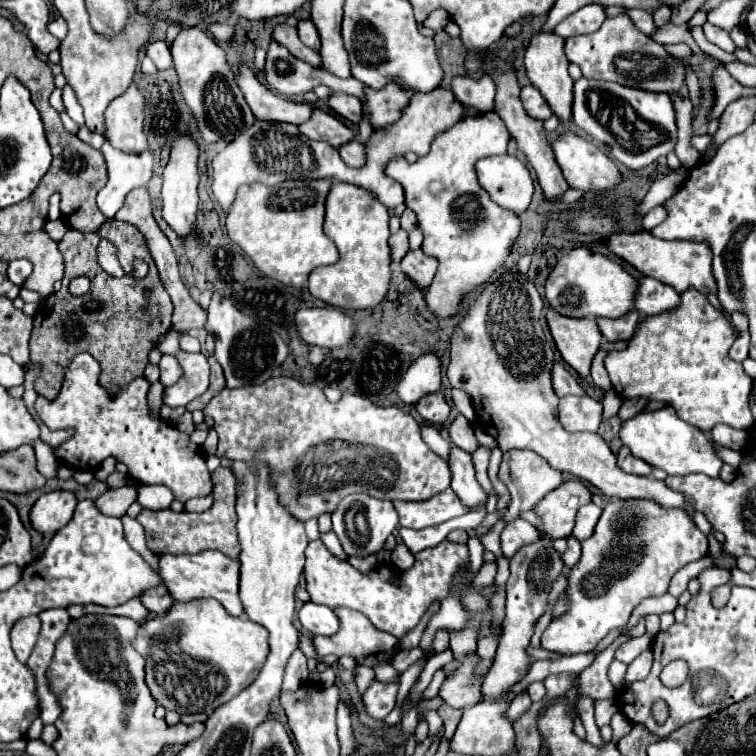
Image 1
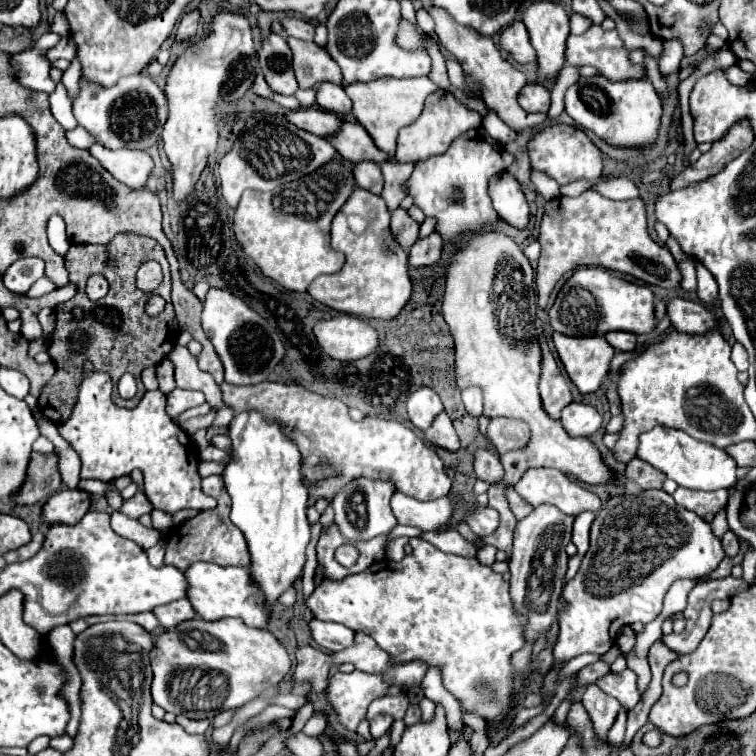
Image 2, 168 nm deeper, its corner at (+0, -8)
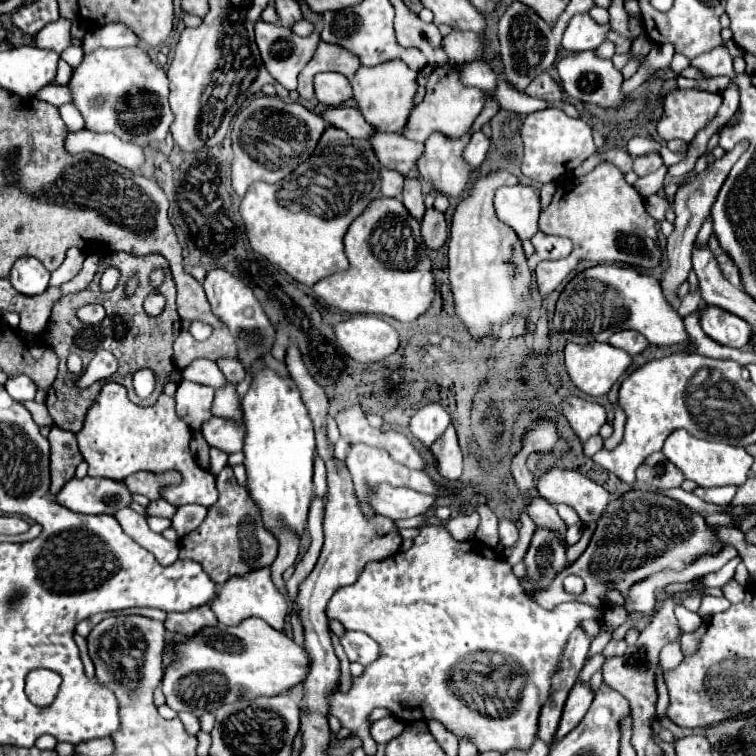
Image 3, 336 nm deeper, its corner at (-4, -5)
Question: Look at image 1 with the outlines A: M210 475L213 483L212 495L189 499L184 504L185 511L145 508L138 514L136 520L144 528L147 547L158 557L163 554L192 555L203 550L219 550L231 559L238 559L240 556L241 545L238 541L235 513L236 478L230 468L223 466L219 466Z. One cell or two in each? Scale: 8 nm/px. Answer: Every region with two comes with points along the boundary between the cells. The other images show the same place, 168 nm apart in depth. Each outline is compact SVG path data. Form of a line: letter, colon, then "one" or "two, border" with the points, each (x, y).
A: two, border (212, 494), (212, 504), (205, 511), (185, 511)

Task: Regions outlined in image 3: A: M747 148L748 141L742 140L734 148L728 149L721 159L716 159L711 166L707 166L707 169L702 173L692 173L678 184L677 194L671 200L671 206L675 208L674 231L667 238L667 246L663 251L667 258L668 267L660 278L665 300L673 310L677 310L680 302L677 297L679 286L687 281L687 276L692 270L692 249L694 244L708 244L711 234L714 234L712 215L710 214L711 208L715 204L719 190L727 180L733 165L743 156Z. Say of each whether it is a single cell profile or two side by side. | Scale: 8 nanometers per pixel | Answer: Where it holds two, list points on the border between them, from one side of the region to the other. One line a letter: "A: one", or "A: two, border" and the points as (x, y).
A: two, border (709, 214), (700, 225), (695, 238), (696, 243)

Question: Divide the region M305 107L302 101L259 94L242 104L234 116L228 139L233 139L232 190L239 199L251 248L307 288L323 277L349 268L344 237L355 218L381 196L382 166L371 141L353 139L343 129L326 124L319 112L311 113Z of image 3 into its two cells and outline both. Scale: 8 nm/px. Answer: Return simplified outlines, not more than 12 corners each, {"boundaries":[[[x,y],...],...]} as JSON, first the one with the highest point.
{"boundaries":[[[259,94],[234,116],[232,190],[275,184],[313,153],[326,121]],[[371,141],[313,153],[239,199],[251,248],[305,288],[347,270],[381,196]]]}

